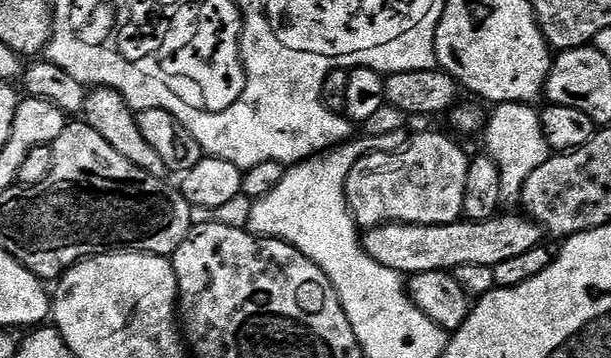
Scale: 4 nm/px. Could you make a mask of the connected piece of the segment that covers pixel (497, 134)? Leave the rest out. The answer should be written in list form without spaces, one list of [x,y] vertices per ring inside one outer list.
[[[501,102],[492,109],[495,110],[492,114],[490,111],[485,122],[485,150],[501,172],[501,196],[507,204],[519,202],[525,180],[529,180],[529,176],[537,172],[537,168],[541,168],[541,164],[545,164],[545,160],[553,154],[550,144],[545,140],[539,119],[540,111],[535,109],[534,105],[525,102]]]

